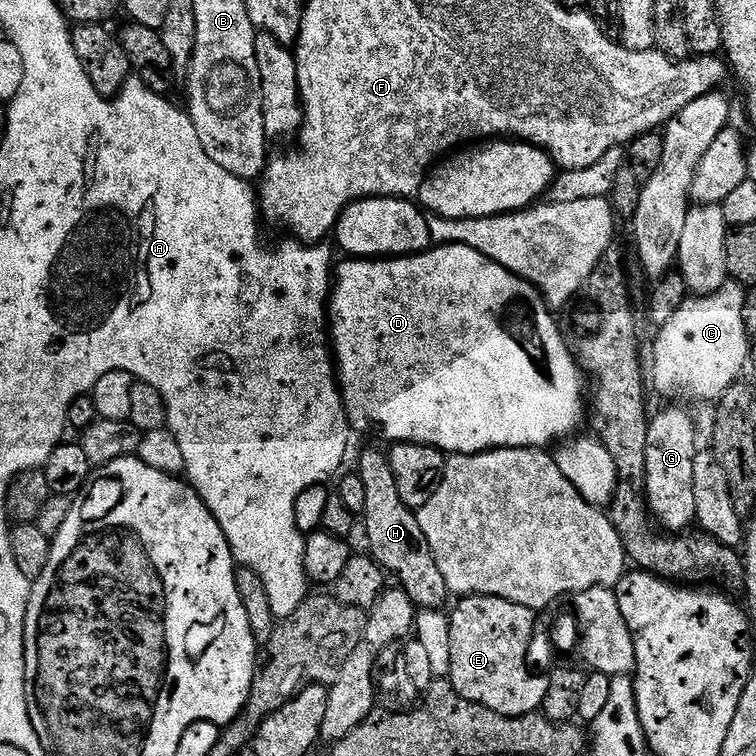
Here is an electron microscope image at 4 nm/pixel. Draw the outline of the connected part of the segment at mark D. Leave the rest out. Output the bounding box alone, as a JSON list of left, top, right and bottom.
[330,244,586,454]

